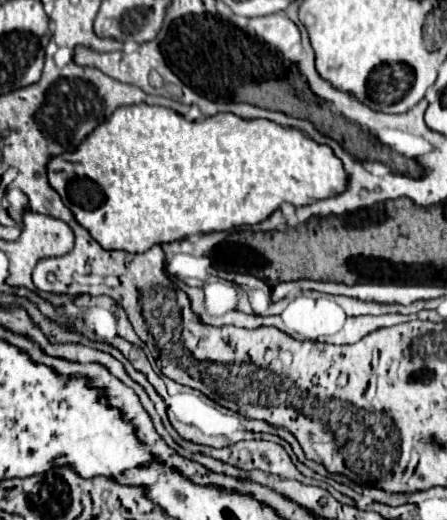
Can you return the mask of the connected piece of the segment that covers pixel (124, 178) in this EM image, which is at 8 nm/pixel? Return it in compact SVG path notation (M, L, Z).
M149 104L121 106L121 110L115 110L113 118L109 118L109 122L103 122L101 126L97 126L75 152L51 158L51 162L47 166L47 174L49 174L49 184L59 192L59 196L69 206L69 210L73 212L77 222L81 226L85 226L89 230L89 234L105 250L125 250L125 252L133 252L133 254L147 252L155 244L177 242L185 236L193 236L199 232L217 232L217 230L231 230L235 226L245 226L245 224L247 226L261 224L273 212L283 208L283 204L291 204L295 208L309 206L309 204L315 204L319 200L343 194L347 190L347 184L349 184L343 162L333 154L333 150L327 144L319 144L313 138L309 138L303 130L281 126L281 124L275 124L275 122L265 120L265 118L245 120L241 116L235 116L235 114L215 114L215 116L197 120L197 122L189 122L171 108L149 106Z

